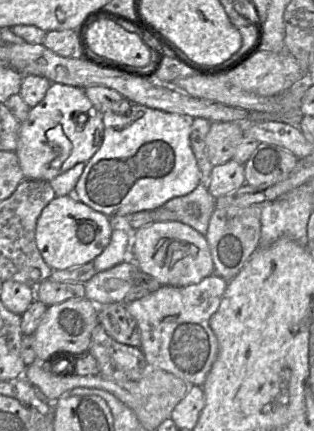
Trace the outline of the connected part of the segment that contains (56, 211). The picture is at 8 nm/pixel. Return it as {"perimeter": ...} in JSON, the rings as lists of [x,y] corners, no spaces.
{"perimeter":[[[73,195],[58,196],[42,210],[36,225],[36,244],[45,263],[54,270],[64,270],[92,262],[110,242],[111,220],[79,201]]]}

